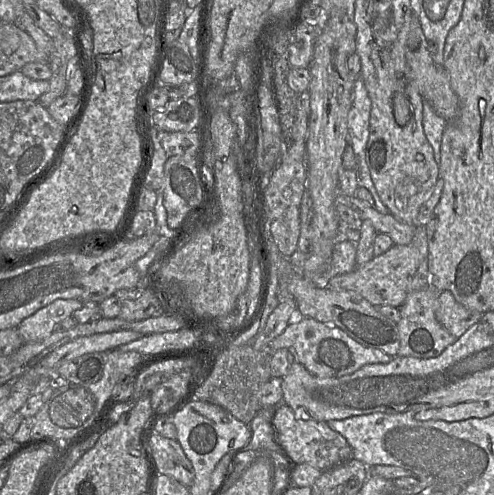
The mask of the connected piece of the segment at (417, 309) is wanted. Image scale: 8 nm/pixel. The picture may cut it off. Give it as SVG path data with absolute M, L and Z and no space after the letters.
M429 286L426 289L411 292L398 308L400 320L397 329L400 340L398 355L421 359L439 356L443 350L453 344L457 338L450 334L436 319L438 291Z

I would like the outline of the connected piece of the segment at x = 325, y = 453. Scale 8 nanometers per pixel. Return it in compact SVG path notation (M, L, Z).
M285 402L276 406L272 425L278 444L287 458L296 464L306 463L324 472L353 459L353 450L347 440L332 430L327 422L299 419Z

